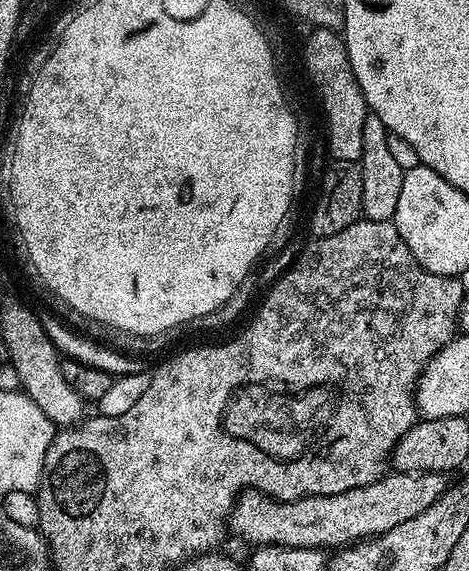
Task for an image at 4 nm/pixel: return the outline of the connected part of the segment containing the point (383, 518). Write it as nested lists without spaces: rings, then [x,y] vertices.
[[[396,472],[385,474],[382,479],[370,484],[349,490],[345,494],[333,496],[306,496],[300,500],[274,500],[263,492],[248,490],[239,493],[229,517],[229,528],[251,546],[264,544],[280,544],[286,548],[327,549],[329,544],[343,546],[348,542],[358,542],[364,538],[379,536],[383,532],[393,530],[393,526],[401,526],[401,522],[409,522],[409,518],[417,518],[417,514],[429,510],[433,502],[437,502],[449,487],[449,480],[441,472]]]

